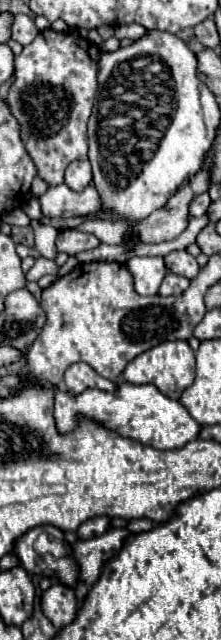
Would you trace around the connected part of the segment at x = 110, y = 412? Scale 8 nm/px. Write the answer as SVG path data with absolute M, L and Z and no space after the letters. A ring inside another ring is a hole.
M119 383L115 393L105 393L99 389L87 389L79 395L61 391L55 387L55 421L61 433L75 429L77 417L89 417L103 423L107 429L117 431L123 437L131 437L143 445L151 445L155 449L181 449L189 441L195 441L201 433L201 425L189 415L189 411L175 399L157 391L151 385L131 385Z

